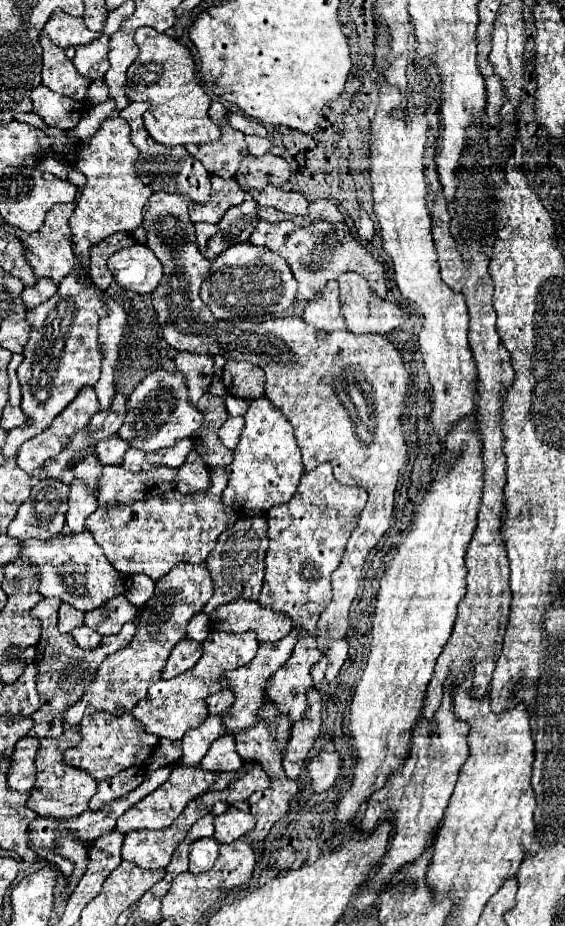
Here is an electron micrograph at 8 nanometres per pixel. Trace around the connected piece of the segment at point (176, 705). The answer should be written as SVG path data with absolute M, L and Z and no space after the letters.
M211 631L209 637L203 641L203 655L201 655L199 663L191 671L187 671L179 677L173 677L169 681L159 679L157 683L153 683L149 687L147 699L141 699L139 705L131 713L135 715L135 719L139 719L143 723L143 727L149 733L153 733L157 737L183 739L187 729L199 727L203 723L203 719L207 717L205 697L219 691L219 685L213 685L213 681L221 679L223 673L229 669L247 665L255 657L257 647L259 647L259 641L255 639L253 631L245 631L239 635L225 633L225 631Z

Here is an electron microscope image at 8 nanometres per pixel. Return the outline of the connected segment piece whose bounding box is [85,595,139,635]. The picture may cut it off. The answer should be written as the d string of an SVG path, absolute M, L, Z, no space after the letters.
M123 595L107 601L99 611L85 613L85 625L99 631L101 635L113 635L117 633L125 623L135 621L139 609L129 603Z

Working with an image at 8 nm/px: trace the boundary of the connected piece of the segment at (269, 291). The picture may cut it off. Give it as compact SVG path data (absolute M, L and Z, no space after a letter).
M239 243L239 247L229 247L211 263L211 273L203 281L201 299L209 305L217 319L233 317L255 317L285 311L293 305L297 291L297 281L287 267L285 259L279 259L267 247L251 247L251 243Z

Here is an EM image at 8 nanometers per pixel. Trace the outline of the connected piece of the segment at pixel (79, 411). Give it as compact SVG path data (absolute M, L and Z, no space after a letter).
M85 387L55 419L53 419L53 423L51 423L51 427L47 429L47 431L43 431L43 435L37 435L35 439L31 439L31 441L27 441L27 443L23 443L23 447L19 449L19 455L17 455L17 463L19 463L19 467L23 469L23 471L27 471L29 475L37 475L37 473L41 473L41 469L43 469L43 463L47 461L47 459L51 459L51 457L55 457L59 451L63 451L67 445L69 445L69 439L79 431L79 429L83 429L85 425L87 425L87 421L99 411L101 407L99 407L99 401L97 401L97 395L95 395L95 391L89 387Z

